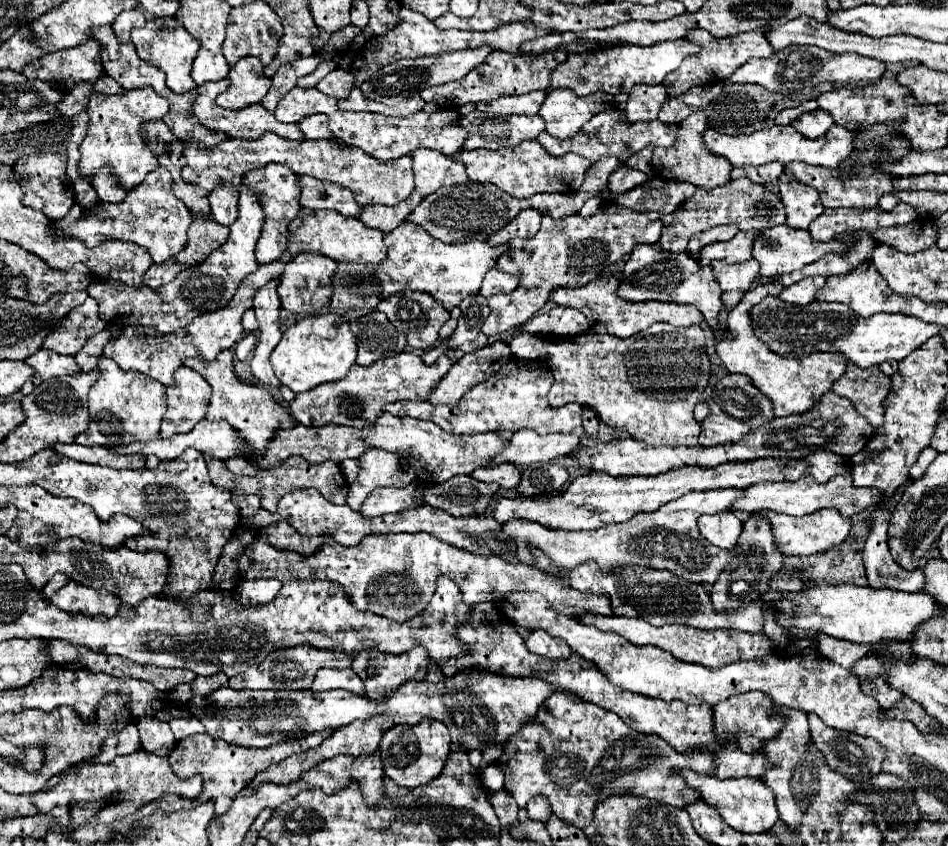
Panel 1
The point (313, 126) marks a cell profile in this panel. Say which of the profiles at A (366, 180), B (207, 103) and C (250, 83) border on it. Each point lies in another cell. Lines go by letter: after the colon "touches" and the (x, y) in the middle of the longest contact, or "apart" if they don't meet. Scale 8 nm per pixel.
A: touches (320, 139)
B: touches (301, 131)
C: apart

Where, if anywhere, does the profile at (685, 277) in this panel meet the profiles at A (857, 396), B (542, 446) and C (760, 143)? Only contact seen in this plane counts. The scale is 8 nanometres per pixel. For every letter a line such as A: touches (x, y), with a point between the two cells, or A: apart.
A: apart
B: apart
C: apart

